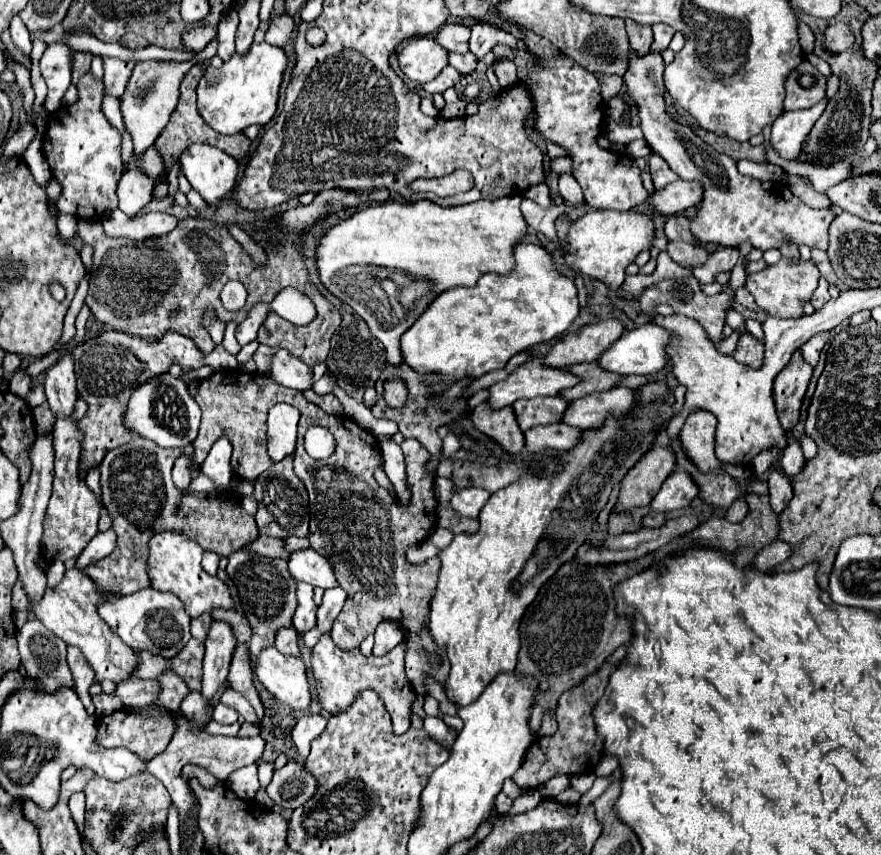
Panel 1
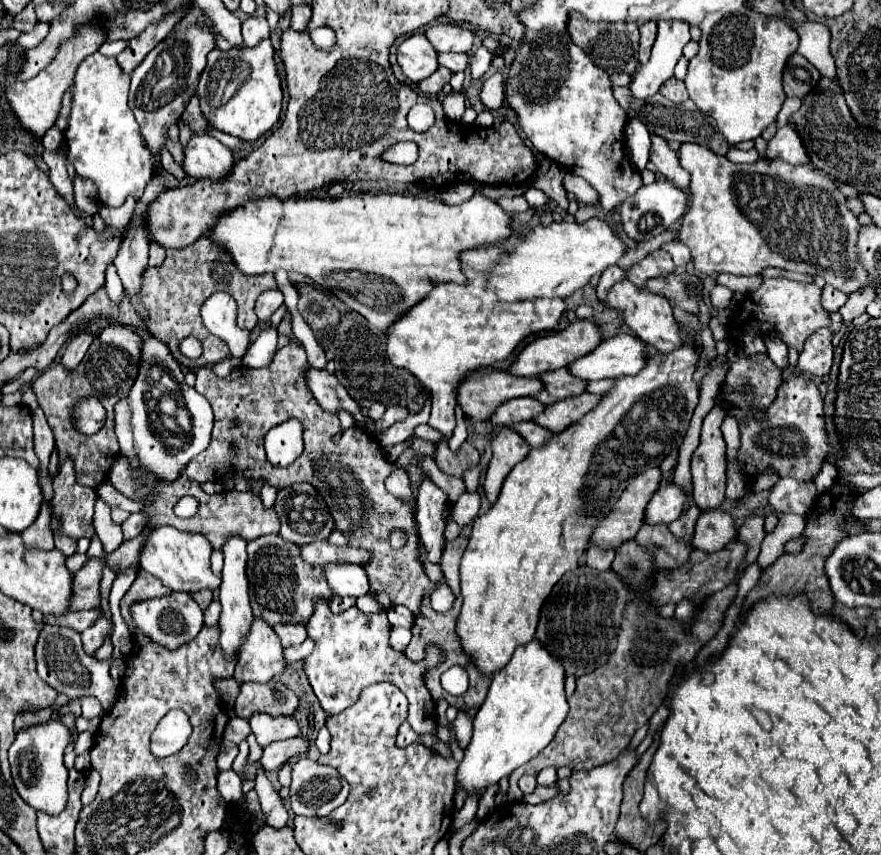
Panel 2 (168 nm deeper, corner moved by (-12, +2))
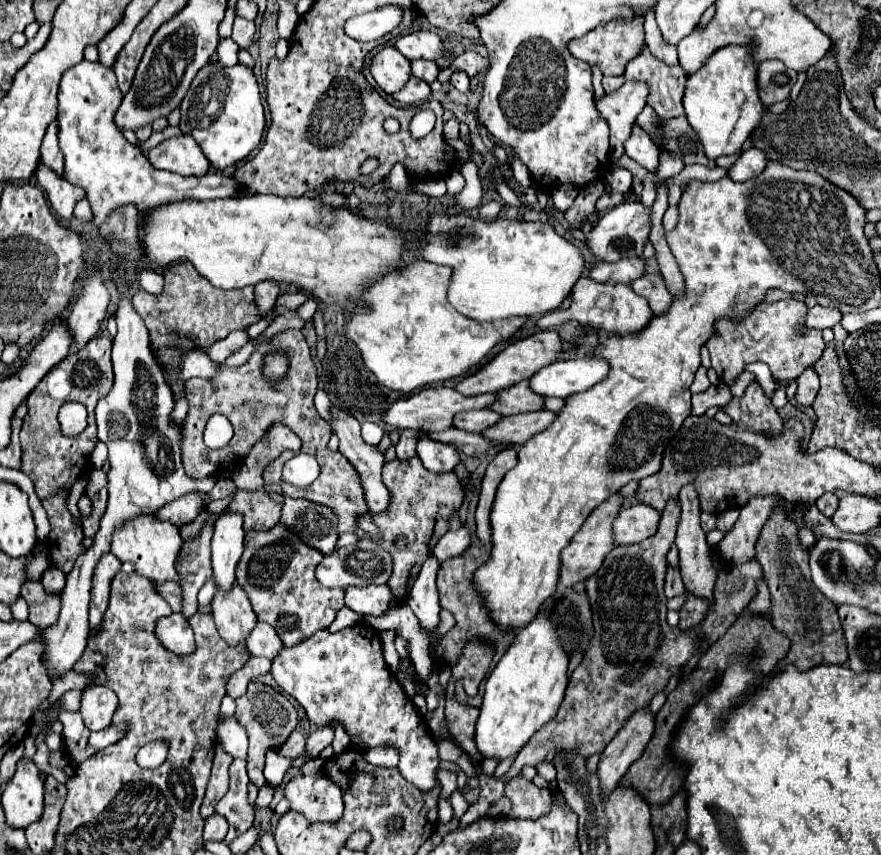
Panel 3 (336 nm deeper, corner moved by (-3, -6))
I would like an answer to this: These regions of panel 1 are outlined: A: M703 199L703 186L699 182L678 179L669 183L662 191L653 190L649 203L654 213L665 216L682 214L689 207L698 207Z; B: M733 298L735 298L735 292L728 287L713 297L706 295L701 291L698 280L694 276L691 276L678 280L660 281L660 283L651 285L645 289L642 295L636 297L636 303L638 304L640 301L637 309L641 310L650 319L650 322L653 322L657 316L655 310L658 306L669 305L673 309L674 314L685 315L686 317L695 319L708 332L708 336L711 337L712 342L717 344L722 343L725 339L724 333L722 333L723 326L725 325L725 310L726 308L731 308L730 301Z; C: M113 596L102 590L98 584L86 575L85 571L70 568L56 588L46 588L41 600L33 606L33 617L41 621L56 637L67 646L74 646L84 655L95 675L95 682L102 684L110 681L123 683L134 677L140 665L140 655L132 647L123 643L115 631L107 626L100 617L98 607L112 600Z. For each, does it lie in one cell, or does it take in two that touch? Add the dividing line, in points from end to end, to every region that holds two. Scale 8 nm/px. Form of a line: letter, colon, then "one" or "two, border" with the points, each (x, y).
A: one
B: one
C: one

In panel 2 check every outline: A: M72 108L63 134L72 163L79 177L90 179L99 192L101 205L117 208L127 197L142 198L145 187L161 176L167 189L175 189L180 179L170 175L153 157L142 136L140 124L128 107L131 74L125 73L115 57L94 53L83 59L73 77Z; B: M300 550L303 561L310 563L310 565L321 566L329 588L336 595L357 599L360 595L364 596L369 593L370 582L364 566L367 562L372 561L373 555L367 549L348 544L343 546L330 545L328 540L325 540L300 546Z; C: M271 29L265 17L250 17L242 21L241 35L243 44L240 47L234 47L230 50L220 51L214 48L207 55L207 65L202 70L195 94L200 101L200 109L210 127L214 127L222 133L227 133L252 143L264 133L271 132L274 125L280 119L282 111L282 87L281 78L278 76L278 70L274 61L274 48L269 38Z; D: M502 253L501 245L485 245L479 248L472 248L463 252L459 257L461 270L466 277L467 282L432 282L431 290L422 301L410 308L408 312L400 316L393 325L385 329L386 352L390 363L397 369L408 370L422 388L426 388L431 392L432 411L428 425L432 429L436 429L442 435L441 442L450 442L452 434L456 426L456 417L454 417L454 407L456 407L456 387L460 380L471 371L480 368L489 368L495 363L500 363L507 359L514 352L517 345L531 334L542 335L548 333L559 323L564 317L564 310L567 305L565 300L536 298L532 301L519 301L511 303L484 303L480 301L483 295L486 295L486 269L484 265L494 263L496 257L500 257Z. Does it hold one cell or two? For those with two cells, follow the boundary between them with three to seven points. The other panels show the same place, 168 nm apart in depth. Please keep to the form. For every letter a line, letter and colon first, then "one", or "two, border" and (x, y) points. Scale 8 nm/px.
A: one
B: two, border (321, 566), (330, 563), (351, 563), (363, 566)
C: two, border (268, 38), (263, 38), (253, 46), (242, 45)
D: one

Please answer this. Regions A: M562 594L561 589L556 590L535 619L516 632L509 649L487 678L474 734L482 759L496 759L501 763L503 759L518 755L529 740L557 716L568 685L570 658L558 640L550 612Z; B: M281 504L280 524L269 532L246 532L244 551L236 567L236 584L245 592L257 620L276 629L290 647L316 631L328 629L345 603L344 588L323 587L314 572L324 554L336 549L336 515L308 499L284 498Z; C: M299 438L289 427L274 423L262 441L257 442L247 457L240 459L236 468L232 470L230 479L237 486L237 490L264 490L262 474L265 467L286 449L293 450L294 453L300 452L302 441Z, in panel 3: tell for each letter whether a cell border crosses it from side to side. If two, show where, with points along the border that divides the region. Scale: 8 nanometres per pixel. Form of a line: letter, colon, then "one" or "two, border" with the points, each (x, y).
A: one
B: two, border (280, 524), (310, 547), (324, 553)
C: one

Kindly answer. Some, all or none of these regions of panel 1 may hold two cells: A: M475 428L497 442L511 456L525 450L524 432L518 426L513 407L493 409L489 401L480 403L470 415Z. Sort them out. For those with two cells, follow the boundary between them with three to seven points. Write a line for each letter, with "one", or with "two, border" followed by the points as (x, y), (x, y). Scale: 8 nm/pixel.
A: one

